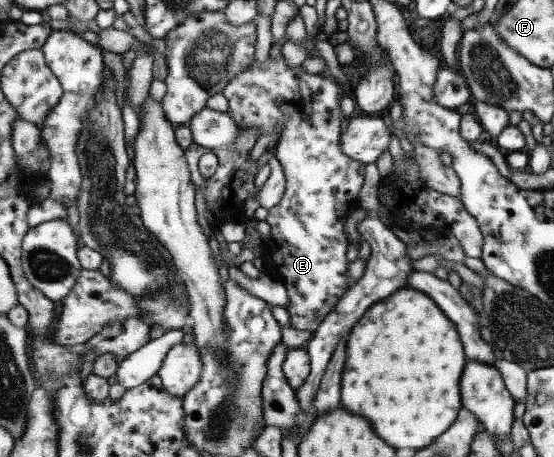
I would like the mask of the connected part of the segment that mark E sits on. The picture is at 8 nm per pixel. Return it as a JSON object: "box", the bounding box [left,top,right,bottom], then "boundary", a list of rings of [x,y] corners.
{"box":[223,48,366,334],"boundary":[[[282,48],[276,50],[280,60],[270,58],[262,64],[257,62],[252,68],[245,68],[240,76],[229,81],[223,93],[230,103],[229,113],[240,127],[256,127],[264,135],[269,135],[276,132],[278,122],[283,123],[273,154],[284,167],[287,190],[282,202],[269,210],[266,222],[270,224],[271,234],[266,239],[266,244],[276,249],[272,259],[283,276],[282,283],[290,295],[286,307],[291,316],[291,326],[314,334],[354,284],[354,280],[348,282],[348,238],[344,232],[344,222],[356,208],[360,208],[356,200],[364,186],[366,165],[350,158],[341,149],[345,116],[340,103],[346,94],[353,95],[353,86],[343,86],[328,74],[308,74],[298,63],[297,66],[290,67],[282,54]]]}

